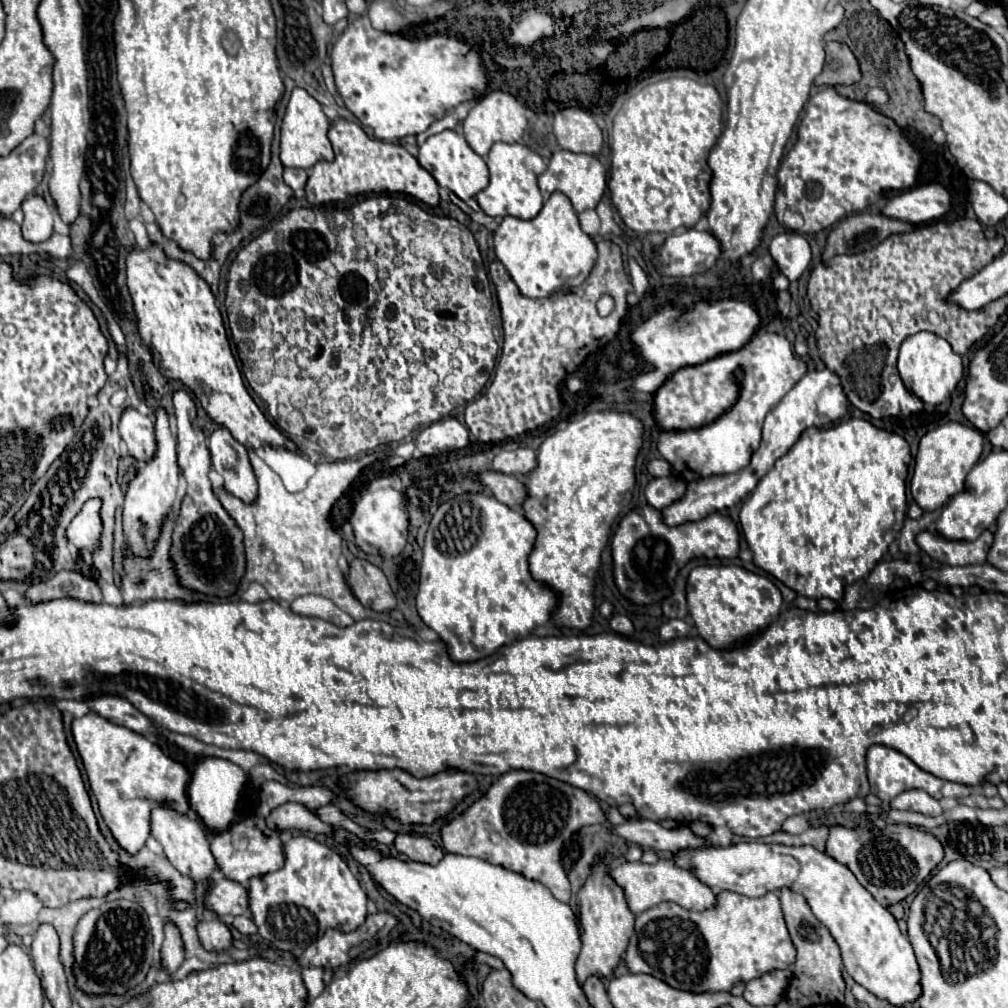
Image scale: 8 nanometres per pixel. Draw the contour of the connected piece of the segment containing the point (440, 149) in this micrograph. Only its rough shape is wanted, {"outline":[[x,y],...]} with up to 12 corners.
{"outline":[[443,130],[419,148],[419,164],[461,200],[489,182],[463,134]]}

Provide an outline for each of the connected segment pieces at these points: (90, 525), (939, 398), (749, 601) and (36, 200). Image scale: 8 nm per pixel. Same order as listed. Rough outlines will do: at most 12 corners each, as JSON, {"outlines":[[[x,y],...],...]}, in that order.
{"outlines":[[[89,498],[65,530],[81,558],[99,548],[101,500]],[[933,332],[899,350],[901,380],[925,404],[945,402],[963,360]],[[741,566],[691,570],[687,606],[709,646],[769,626],[781,592]],[[41,196],[21,204],[21,232],[39,244],[53,234],[53,210]]]}

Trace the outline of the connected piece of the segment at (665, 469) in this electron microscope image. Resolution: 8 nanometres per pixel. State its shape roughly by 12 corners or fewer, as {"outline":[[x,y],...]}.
{"outline":[[651,460],[649,472],[653,476],[671,476],[667,460]]}

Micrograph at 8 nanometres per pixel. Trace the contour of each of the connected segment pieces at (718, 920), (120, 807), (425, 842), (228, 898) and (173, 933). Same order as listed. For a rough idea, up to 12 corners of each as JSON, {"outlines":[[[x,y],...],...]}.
{"outlines":[[[775,892],[635,918],[625,964],[729,992],[796,950]],[[95,712],[73,720],[91,792],[137,854],[151,810],[191,814],[183,764]],[[399,834],[395,848],[413,862],[435,866],[443,858],[437,842]],[[235,880],[211,882],[205,906],[217,916],[249,912],[249,892]],[[173,922],[165,924],[161,968],[173,974],[185,960],[183,940]]]}

